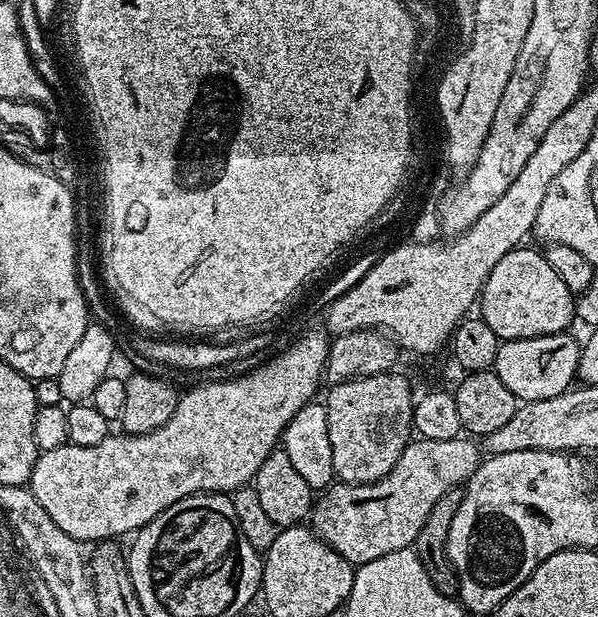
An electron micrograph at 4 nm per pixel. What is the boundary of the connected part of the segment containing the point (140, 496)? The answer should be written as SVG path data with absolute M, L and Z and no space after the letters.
M324 330L321 331L307 332L302 339L295 340L286 351L279 352L274 359L267 360L262 367L257 367L254 371L247 372L246 375L237 375L234 379L221 379L218 383L201 383L198 387L191 388L186 395L184 392L178 398L175 413L171 413L171 421L159 425L159 429L155 429L151 433L143 433L142 435L111 433L106 439L99 441L99 445L75 445L66 441L59 449L40 452L35 461L35 469L28 481L28 488L33 492L36 500L43 505L43 508L47 509L48 516L55 521L56 525L59 525L60 529L63 529L63 532L82 544L93 545L98 541L113 541L121 537L117 535L132 536L142 527L146 527L156 515L163 513L163 509L175 505L175 501L179 501L188 495L232 493L239 487L252 484L253 478L259 473L259 465L263 465L263 461L267 461L269 454L282 442L285 427L295 417L295 413L303 409L308 403L314 402L316 395L313 394L316 393L317 386L322 386L331 339Z

